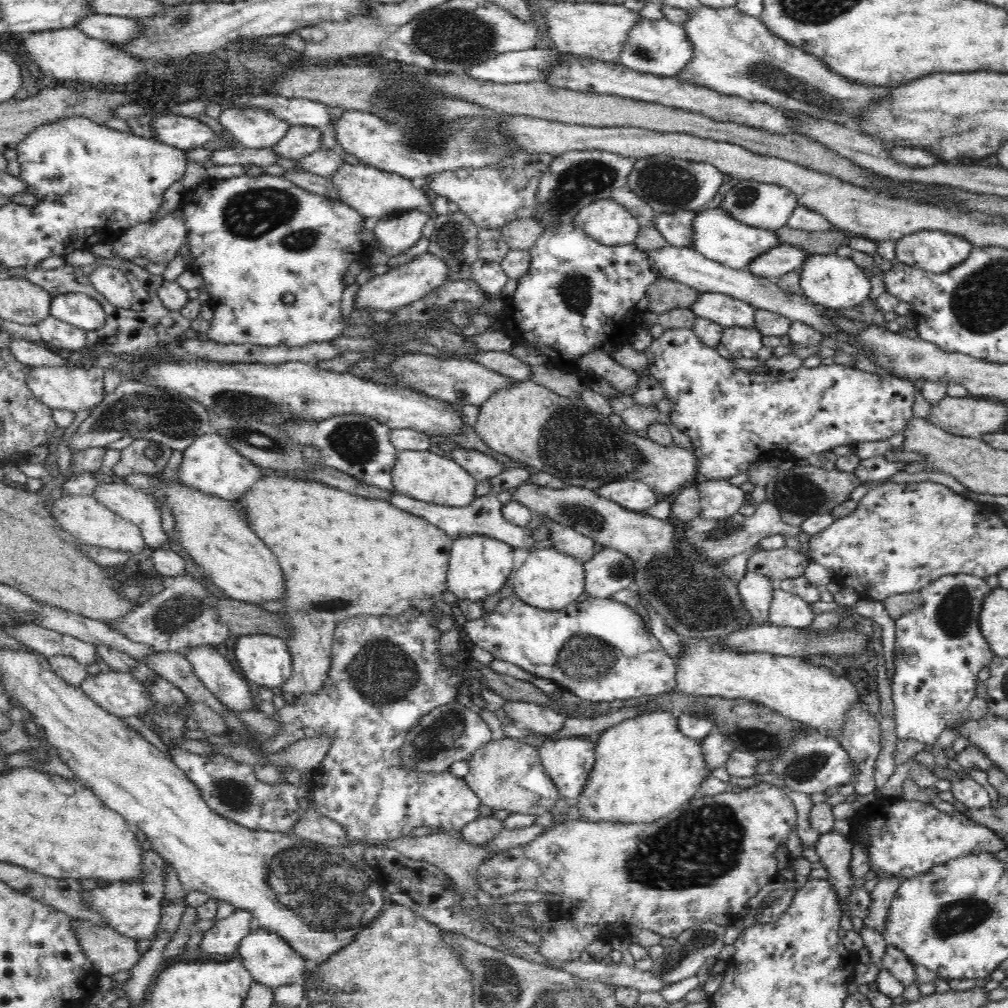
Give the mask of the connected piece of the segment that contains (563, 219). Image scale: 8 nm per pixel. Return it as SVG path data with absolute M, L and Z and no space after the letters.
M571 150L550 162L550 170L538 184L537 214L533 217L545 230L573 224L578 212L592 202L610 199L612 192L628 185L628 177L637 160L603 150Z

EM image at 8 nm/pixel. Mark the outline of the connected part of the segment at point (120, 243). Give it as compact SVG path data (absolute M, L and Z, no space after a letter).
M182 206L172 210L170 214L160 217L156 222L146 222L130 228L121 238L112 245L112 252L116 254L116 260L130 261L142 257L149 259L154 264L168 264L176 258L178 250L186 242L187 229L186 217L182 212Z

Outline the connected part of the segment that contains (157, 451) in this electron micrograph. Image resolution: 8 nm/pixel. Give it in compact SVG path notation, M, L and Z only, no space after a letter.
M134 439L121 450L121 459L112 467L113 473L122 478L130 474L160 477L172 451L170 447L148 439Z

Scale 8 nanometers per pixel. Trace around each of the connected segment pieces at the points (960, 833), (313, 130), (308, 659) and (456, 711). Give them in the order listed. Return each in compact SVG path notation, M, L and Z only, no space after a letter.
M904 800L883 809L878 801L872 802L852 819L852 827L846 832L850 840L861 842L868 853L869 870L878 880L901 878L908 880L924 874L934 866L946 864L954 858L991 852L998 854L1007 848L1002 836L988 826L971 820L965 814L944 814L932 803L918 800Z
M289 126L282 140L273 147L274 151L288 160L306 158L322 146L322 131L315 126Z
M263 476L238 499L249 527L276 554L286 580L286 595L280 601L283 611L273 613L273 618L287 626L289 633L284 639L293 660L293 676L280 692L295 696L318 694L328 679L335 628L345 618L357 614L394 616L408 610L412 598L414 609L430 611L434 619L440 620L442 613L436 610L435 604L442 600L442 591L448 590L446 570L453 545L453 538L441 528L386 500L360 498L333 486L324 488L324 484L289 476Z
M457 702L438 706L407 730L400 748L401 766L404 770L424 774L446 773L456 761L469 760L487 743L491 742L490 726L482 720L475 708L466 708Z

